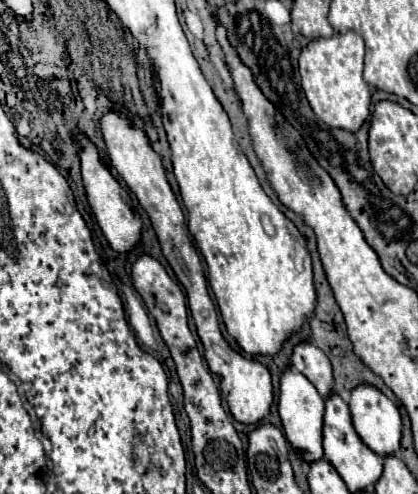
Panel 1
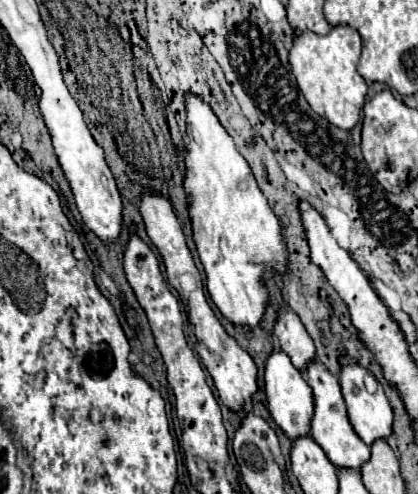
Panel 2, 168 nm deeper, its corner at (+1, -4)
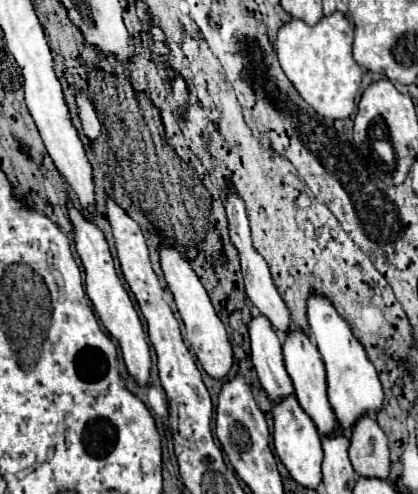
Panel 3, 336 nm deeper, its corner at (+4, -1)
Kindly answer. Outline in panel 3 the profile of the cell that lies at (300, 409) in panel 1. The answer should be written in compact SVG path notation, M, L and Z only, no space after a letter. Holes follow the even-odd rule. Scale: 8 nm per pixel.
M263 314L251 316L249 340L251 340L251 362L269 398L275 402L279 400L279 396L287 396L287 392L293 392L291 378L287 376L283 364L281 342L271 322Z

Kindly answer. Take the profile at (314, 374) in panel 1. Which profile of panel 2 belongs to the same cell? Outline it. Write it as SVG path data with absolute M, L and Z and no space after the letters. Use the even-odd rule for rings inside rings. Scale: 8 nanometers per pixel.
M284 309L280 311L276 325L274 325L274 335L280 343L280 349L290 357L292 365L298 371L306 371L312 361L316 361L316 347L310 335L306 333L304 325L300 323L298 315L294 311Z

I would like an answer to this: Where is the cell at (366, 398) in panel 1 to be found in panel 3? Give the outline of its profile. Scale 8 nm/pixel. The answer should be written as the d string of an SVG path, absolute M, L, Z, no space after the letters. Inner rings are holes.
M311 290L307 298L307 324L325 364L329 404L337 420L343 424L343 428L347 428L349 434L351 424L355 424L355 416L363 416L363 412L377 412L383 404L383 388L377 378L375 366L367 358L363 344L353 336L349 324L335 310L333 302L315 290Z

